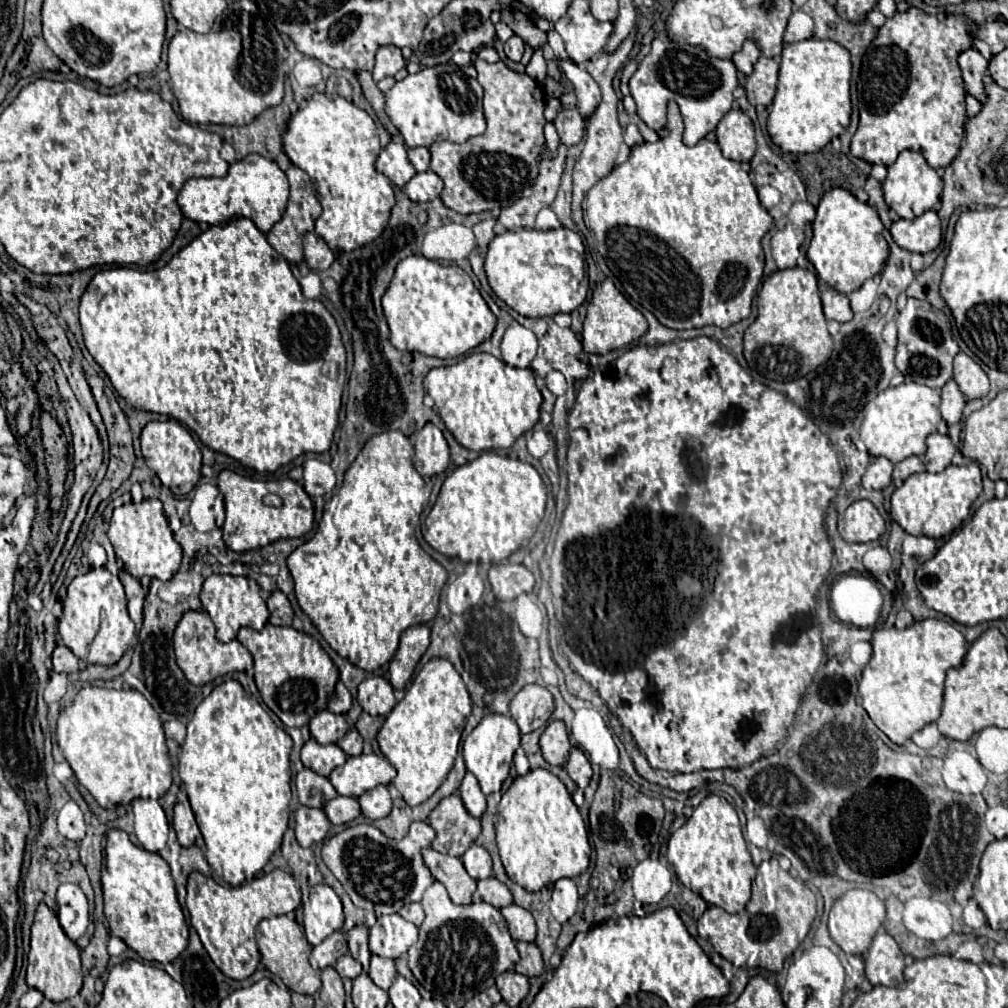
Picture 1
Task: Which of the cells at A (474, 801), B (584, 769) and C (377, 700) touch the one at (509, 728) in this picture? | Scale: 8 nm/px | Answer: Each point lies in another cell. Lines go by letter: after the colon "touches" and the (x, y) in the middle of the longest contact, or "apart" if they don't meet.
A: touches (478, 782)
B: apart
C: apart

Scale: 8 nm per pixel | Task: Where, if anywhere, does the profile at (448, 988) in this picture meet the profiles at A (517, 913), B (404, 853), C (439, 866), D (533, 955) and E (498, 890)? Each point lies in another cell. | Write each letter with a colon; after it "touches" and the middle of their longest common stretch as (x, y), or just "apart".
A: touches (507, 926)
B: touches (425, 890)
C: touches (449, 896)
D: touches (518, 954)
E: touches (488, 904)

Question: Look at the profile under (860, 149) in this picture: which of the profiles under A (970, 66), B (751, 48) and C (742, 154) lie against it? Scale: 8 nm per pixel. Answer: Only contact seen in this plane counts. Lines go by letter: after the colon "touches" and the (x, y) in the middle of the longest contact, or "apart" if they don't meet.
A: touches (960, 67)
B: apart
C: apart

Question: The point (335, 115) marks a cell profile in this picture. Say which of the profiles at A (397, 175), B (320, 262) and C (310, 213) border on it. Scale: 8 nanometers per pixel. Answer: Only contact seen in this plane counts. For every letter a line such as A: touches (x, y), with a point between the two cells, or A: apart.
A: touches (382, 172)
B: touches (324, 241)
C: touches (314, 190)

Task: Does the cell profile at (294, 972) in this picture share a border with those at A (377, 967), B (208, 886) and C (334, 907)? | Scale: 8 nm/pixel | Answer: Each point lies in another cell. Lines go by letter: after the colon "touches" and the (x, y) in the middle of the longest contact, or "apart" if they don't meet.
A: apart
B: touches (260, 921)
C: touches (305, 935)

